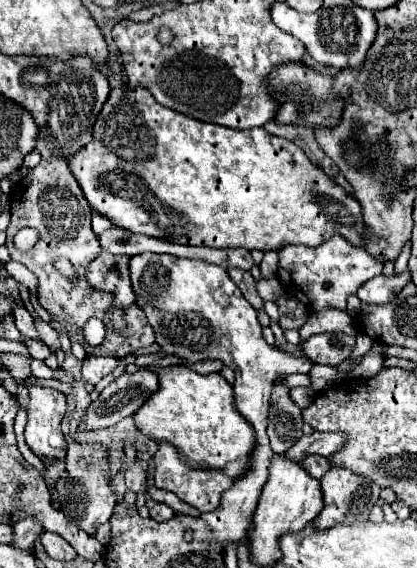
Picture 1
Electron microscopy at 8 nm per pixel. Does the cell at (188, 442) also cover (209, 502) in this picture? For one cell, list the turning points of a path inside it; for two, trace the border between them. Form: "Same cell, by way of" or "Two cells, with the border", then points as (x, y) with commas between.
Two cells, with the border (158, 442), (161, 440), (168, 441), (168, 443), (174, 445), (178, 450), (179, 456), (189, 466), (202, 469), (219, 469), (230, 479), (234, 480)

